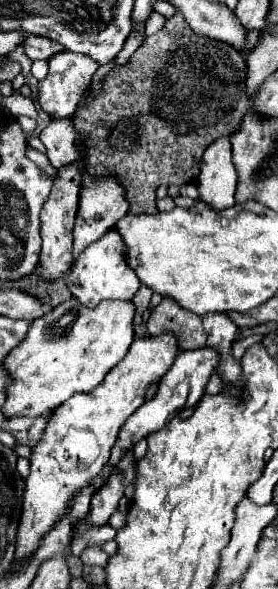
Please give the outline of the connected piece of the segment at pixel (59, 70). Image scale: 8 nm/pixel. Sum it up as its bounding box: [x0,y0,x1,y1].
[49,51,97,111]

